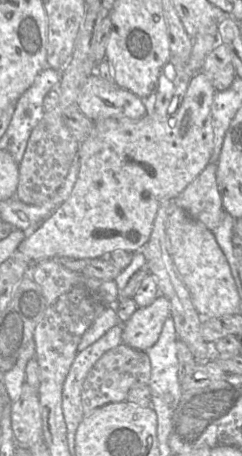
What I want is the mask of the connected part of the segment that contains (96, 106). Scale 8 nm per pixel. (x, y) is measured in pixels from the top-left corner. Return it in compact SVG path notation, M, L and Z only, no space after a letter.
M93 72L81 88L77 106L92 121L106 118L140 119L147 114L143 100Z

